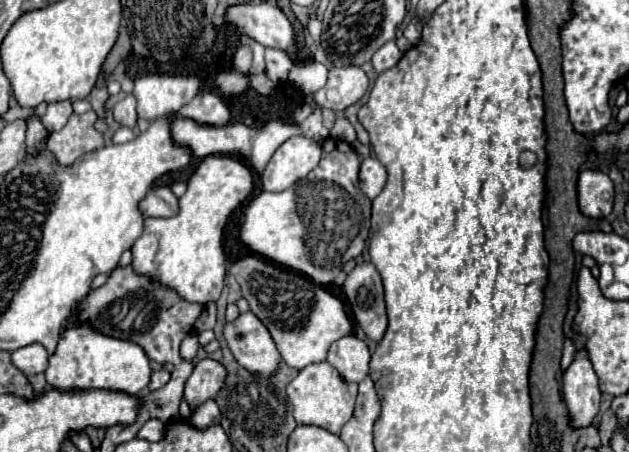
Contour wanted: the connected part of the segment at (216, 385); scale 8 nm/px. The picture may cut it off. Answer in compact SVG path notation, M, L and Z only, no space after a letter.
M213 358L199 360L185 382L183 398L189 404L189 408L195 410L195 406L201 406L203 402L215 398L215 394L219 394L219 390L223 388L225 378L227 370L223 370L221 362Z

